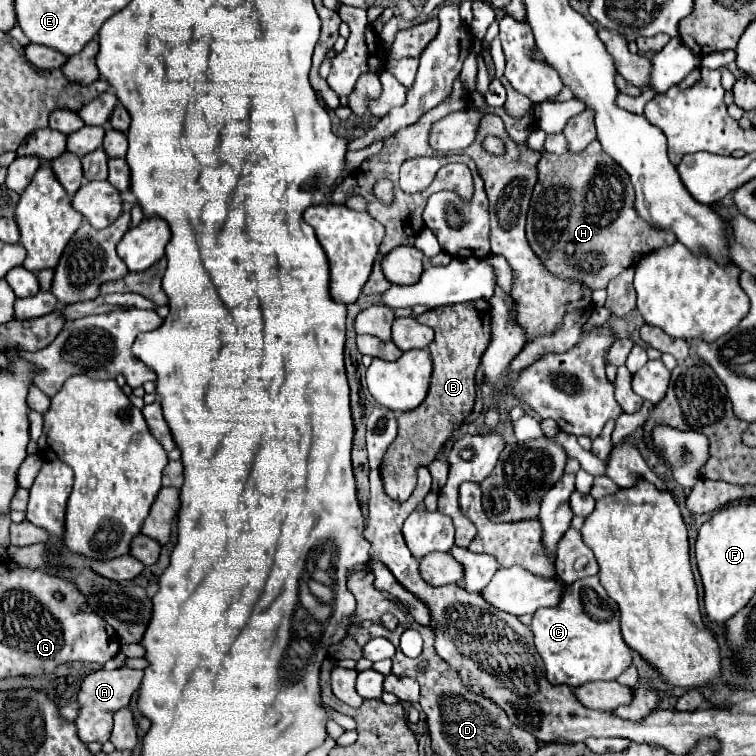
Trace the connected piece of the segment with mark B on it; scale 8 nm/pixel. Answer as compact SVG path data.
M487 300L463 302L443 308L431 308L417 316L417 322L435 330L435 340L429 344L433 358L433 376L427 400L423 400L419 408L399 414L399 436L389 446L379 468L385 492L393 500L405 502L411 496L417 484L417 468L433 462L445 440L453 434L455 428L463 424L463 418L473 410L475 370L491 340L491 314L487 303Z

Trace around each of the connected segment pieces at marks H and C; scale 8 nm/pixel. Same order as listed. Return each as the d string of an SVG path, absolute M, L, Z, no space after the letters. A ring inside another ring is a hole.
M599 140L579 154L547 154L537 168L539 182L527 214L527 240L553 276L575 278L591 290L605 288L611 278L649 252L677 240L673 232L653 228L637 214L629 174L603 152Z
M597 576L565 586L559 606L539 608L533 614L531 630L535 634L535 648L545 662L547 680L555 686L567 684L579 688L593 680L615 680L633 658L631 648L621 638L619 608L607 596Z

